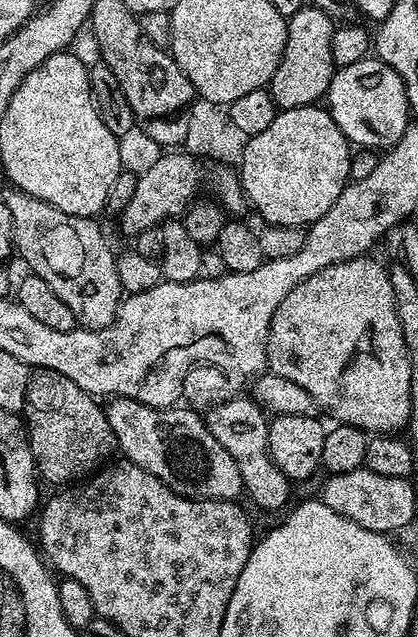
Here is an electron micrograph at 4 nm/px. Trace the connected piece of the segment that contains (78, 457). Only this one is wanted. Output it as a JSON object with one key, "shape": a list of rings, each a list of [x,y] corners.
{"shape":[[[34,370],[29,376],[29,384],[27,385],[27,401],[23,412],[23,422],[27,428],[29,436],[29,448],[33,454],[33,463],[37,466],[37,474],[42,480],[45,479],[49,483],[61,483],[57,485],[72,485],[78,481],[84,480],[86,477],[92,476],[106,462],[112,451],[117,447],[117,438],[111,429],[111,425],[105,416],[105,407],[102,406],[94,396],[88,395],[83,389],[79,389],[79,385],[75,385],[75,381],[71,381],[71,377],[63,377],[63,373],[55,373],[54,371]]]}

